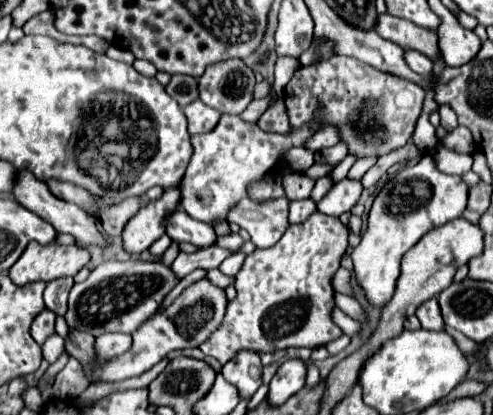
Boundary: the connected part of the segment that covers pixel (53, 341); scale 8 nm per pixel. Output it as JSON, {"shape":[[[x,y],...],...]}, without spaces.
{"shape":[[[52,334],[41,348],[44,360],[48,364],[54,364],[58,360],[58,356],[64,352],[64,338],[58,334]]]}

